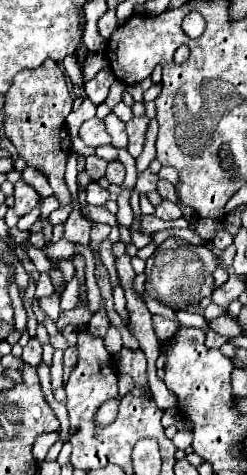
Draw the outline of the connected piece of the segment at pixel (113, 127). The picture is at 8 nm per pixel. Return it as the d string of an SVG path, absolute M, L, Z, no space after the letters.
M113 112L105 116L105 126L107 126L107 132L111 134L111 144L117 146L117 148L127 148L127 134L125 134L125 124L123 120L119 120Z

